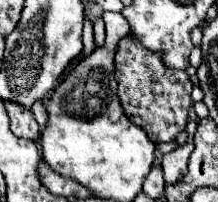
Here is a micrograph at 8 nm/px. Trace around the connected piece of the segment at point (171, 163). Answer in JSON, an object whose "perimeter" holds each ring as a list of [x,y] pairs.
{"perimeter":[[[189,134],[186,145],[162,157],[162,169],[166,183],[178,183],[188,173],[188,157],[194,150],[194,137]]]}

